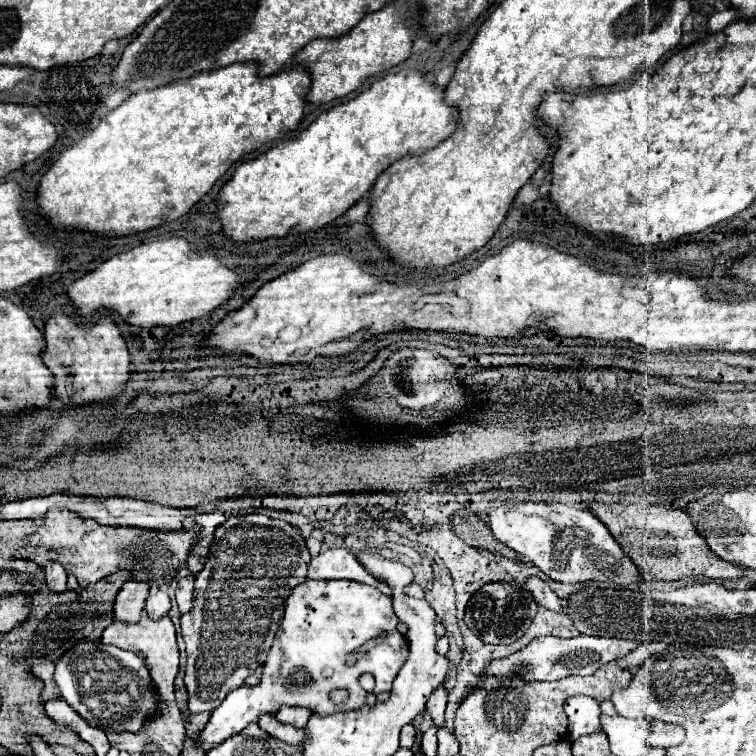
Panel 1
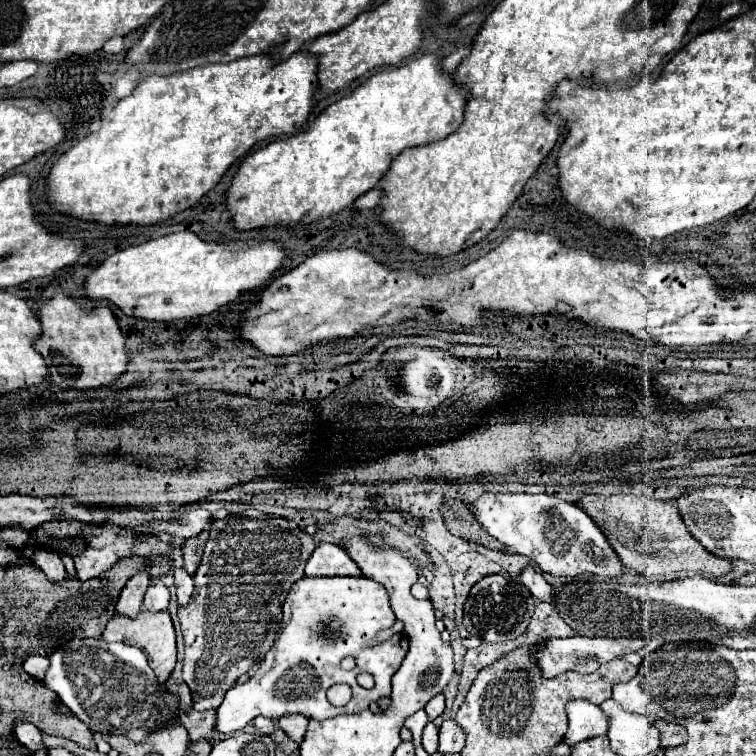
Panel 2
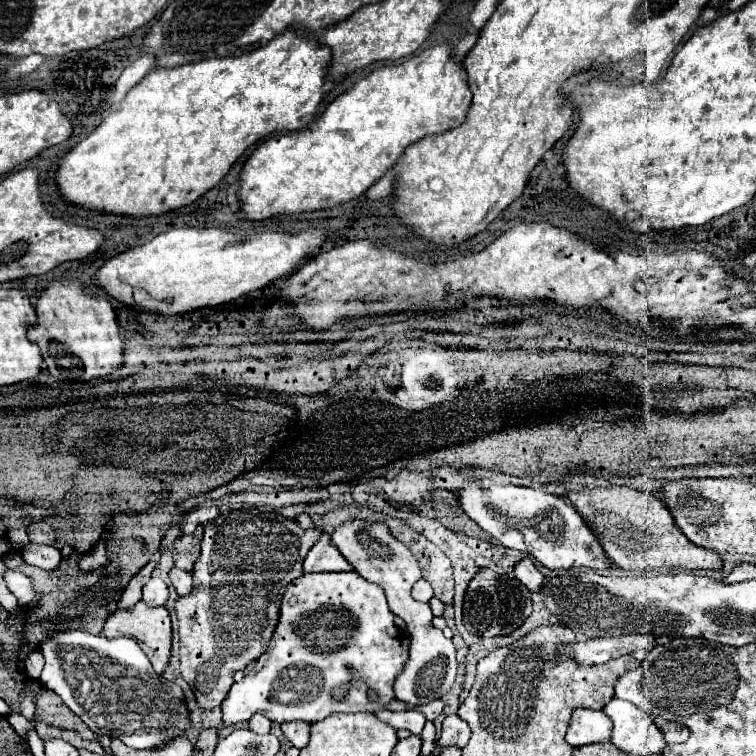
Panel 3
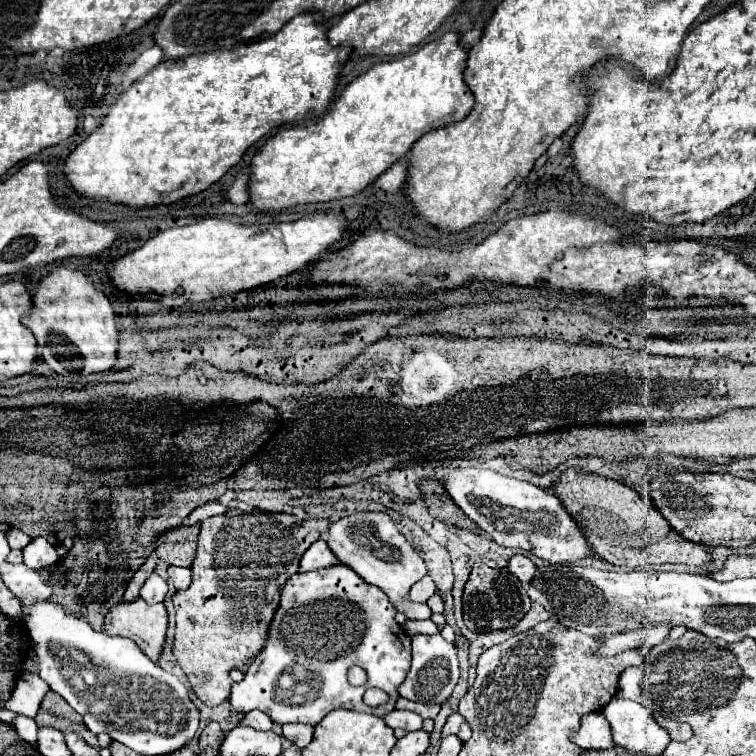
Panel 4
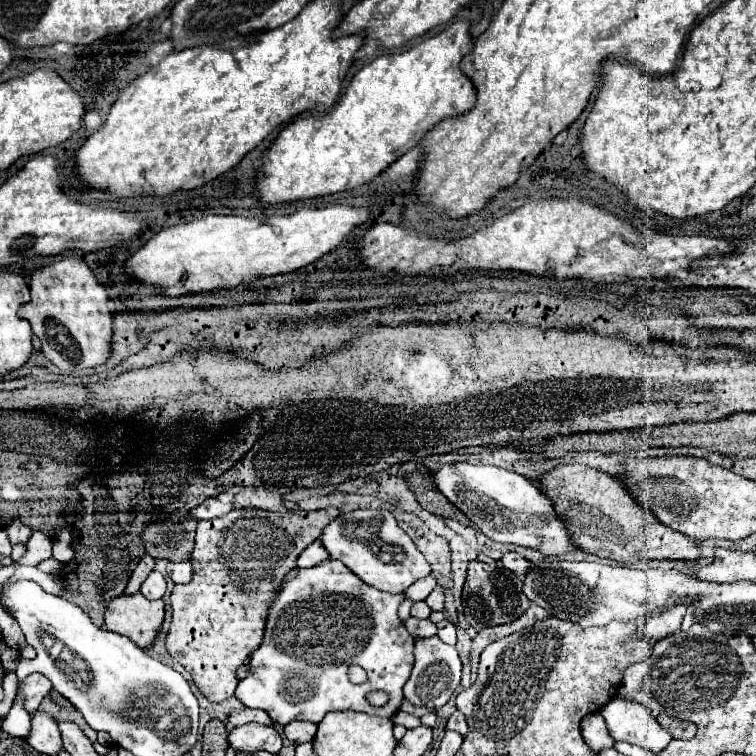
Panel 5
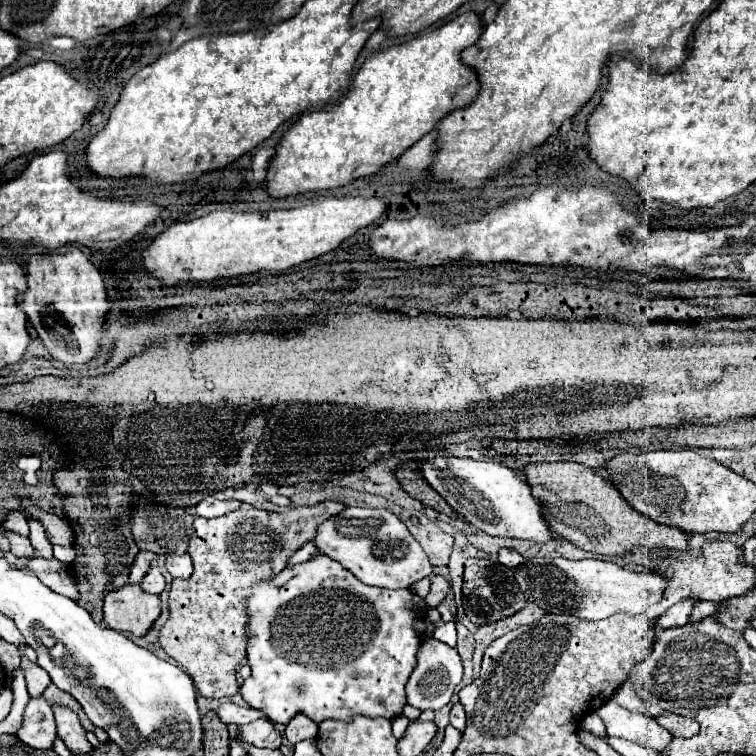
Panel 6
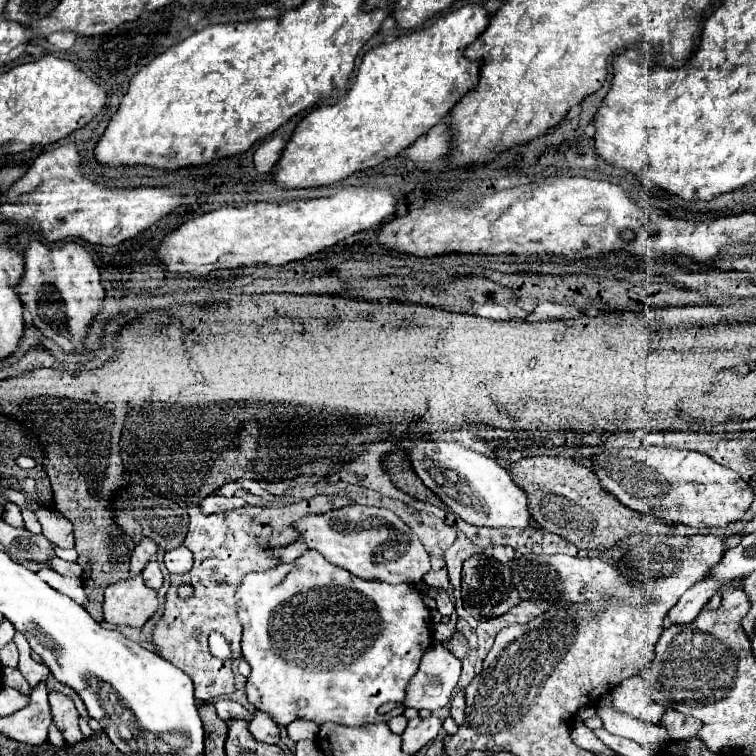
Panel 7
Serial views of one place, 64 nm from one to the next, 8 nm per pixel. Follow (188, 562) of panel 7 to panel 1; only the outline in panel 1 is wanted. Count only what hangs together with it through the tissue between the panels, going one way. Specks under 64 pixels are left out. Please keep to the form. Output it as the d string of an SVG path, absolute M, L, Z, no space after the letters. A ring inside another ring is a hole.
M180 574L178 588L176 588L176 602L182 614L192 608L192 598L194 598L194 582L188 574Z

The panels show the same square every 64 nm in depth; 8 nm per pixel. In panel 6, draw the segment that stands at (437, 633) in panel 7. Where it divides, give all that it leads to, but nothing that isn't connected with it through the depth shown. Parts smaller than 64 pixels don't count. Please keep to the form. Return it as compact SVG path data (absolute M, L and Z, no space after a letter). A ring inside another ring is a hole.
M450 621L438 626L433 632L433 637L451 647L455 647L457 643L456 623Z

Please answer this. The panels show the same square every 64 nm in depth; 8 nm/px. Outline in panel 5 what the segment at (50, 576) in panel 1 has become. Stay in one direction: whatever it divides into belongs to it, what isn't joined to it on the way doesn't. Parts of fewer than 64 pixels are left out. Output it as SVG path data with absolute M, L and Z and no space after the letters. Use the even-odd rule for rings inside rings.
M34 530L30 540L28 540L26 554L18 562L14 562L14 564L36 566L40 560L46 560L46 558L52 558L52 540L44 532Z

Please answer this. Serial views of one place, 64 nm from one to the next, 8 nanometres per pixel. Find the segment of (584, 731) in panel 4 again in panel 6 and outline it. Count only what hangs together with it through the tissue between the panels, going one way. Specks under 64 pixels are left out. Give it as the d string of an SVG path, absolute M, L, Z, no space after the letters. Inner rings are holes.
M590 712L590 714L584 716L584 720L582 720L582 728L590 730L594 736L604 736L604 734L606 734L604 724L602 724L602 720L600 720L600 716L598 716L596 712Z

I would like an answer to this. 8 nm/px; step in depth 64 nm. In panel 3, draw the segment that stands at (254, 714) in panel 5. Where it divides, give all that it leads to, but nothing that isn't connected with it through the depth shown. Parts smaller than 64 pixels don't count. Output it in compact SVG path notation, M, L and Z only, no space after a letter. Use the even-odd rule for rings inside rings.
M262 714L252 716L252 718L248 720L248 726L250 726L250 730L254 730L254 732L258 732L258 734L268 734L268 732L270 732L270 720L268 720L266 716L262 716Z

